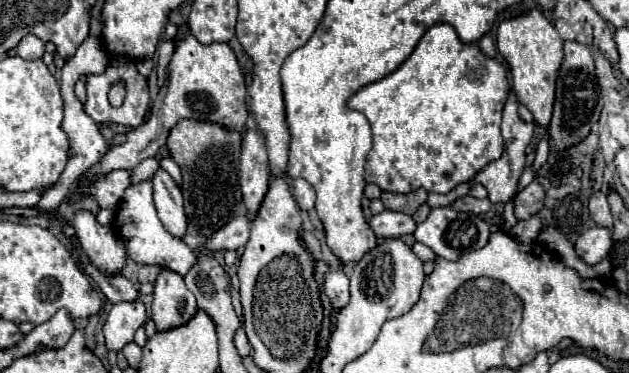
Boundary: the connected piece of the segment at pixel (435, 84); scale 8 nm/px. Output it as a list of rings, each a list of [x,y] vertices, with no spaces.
[[[447,23],[429,27],[403,65],[387,77],[361,87],[347,99],[349,109],[361,111],[367,117],[373,133],[373,149],[365,163],[365,181],[393,193],[409,193],[419,187],[431,193],[449,193],[453,187],[471,181],[503,153],[499,125],[507,91],[505,67],[497,59],[483,55],[475,43],[463,43]]]

